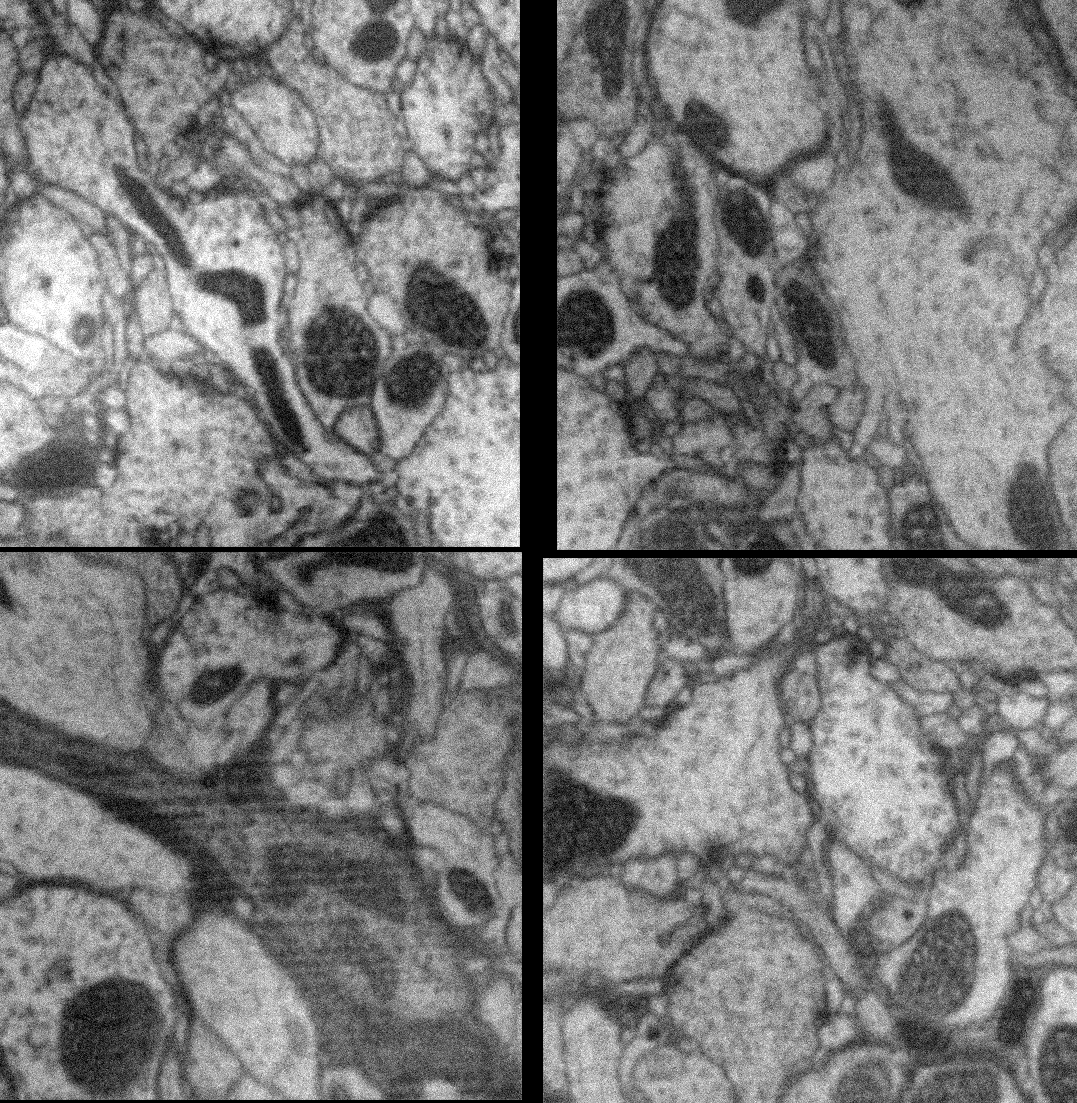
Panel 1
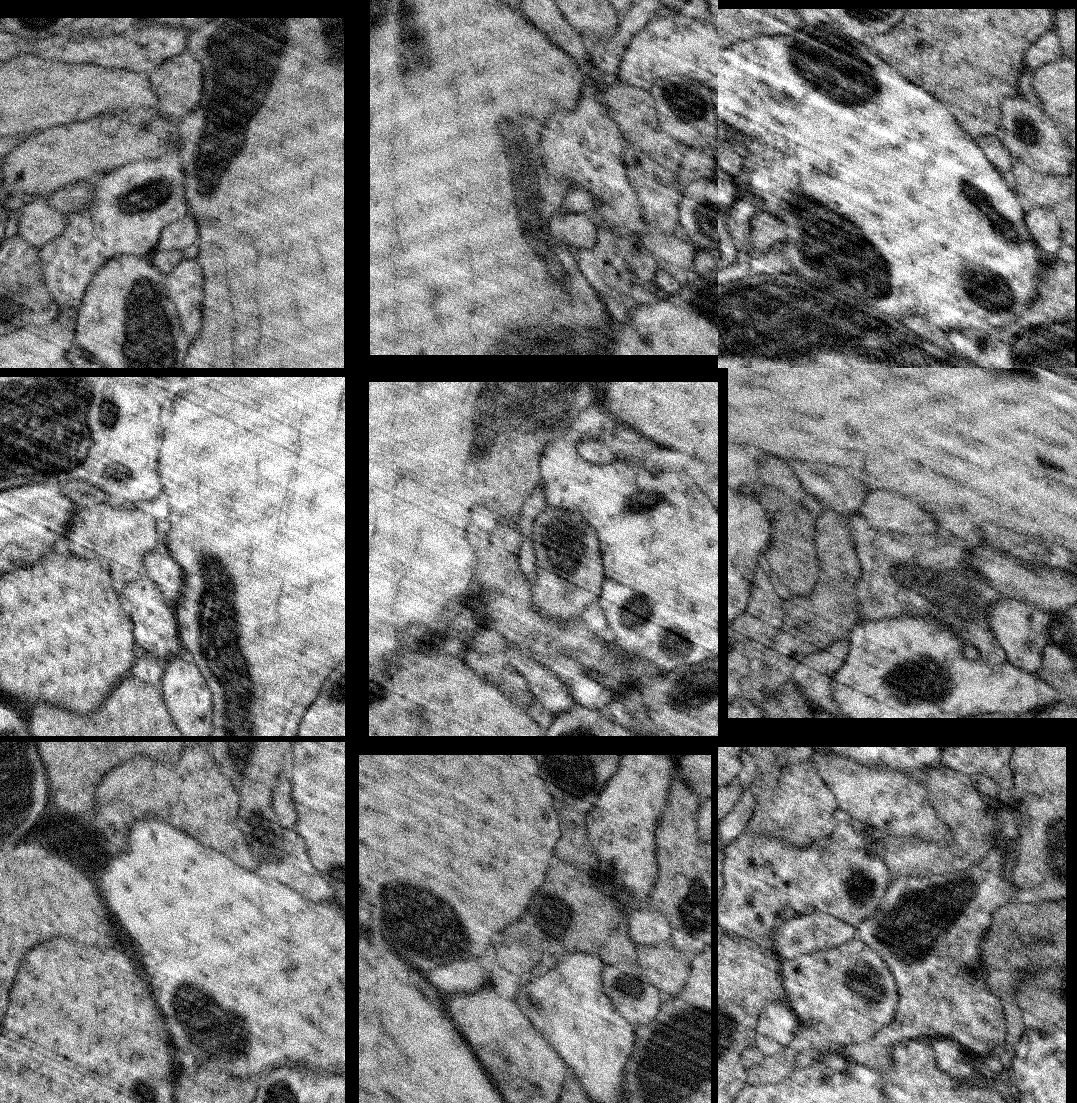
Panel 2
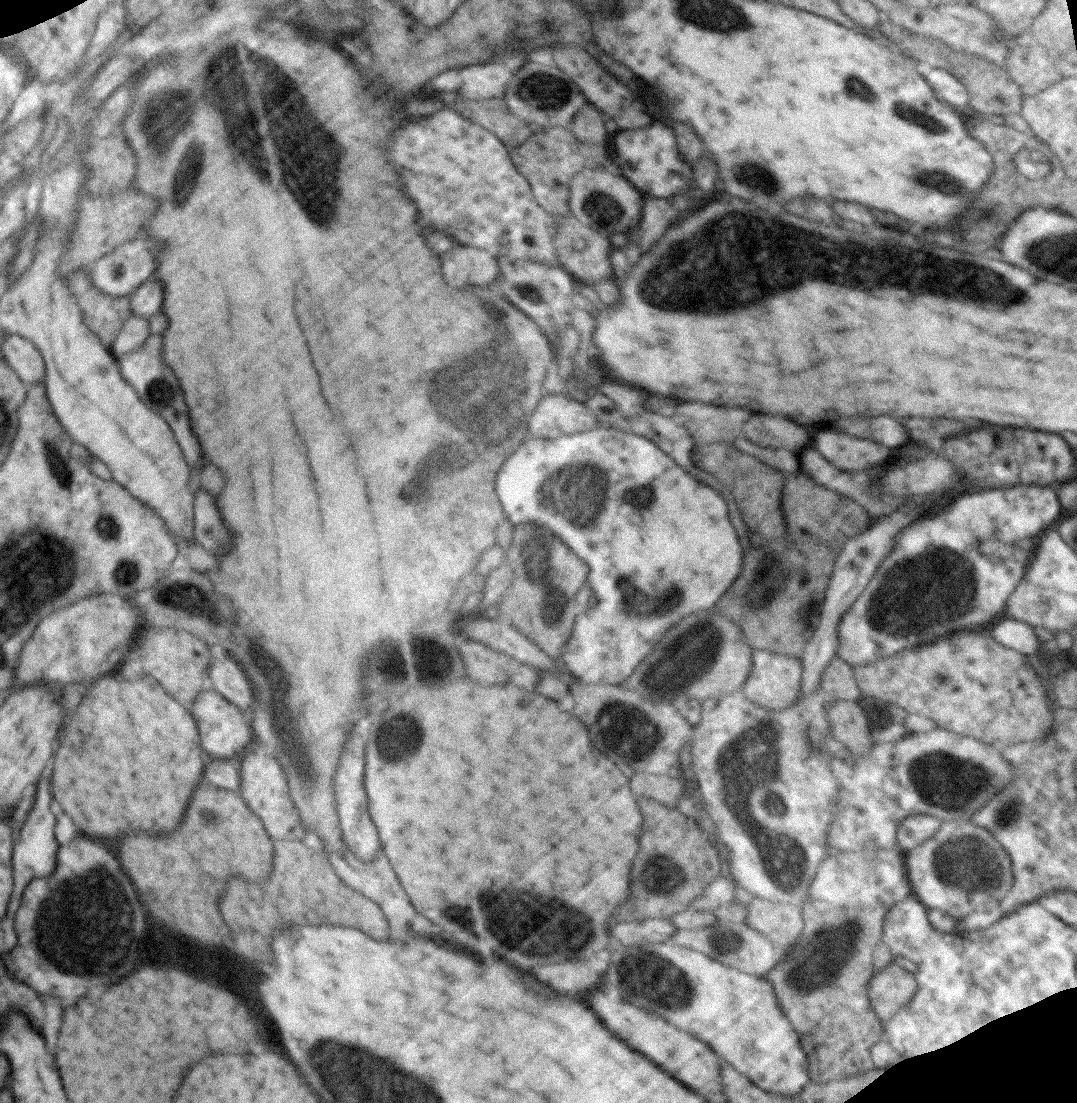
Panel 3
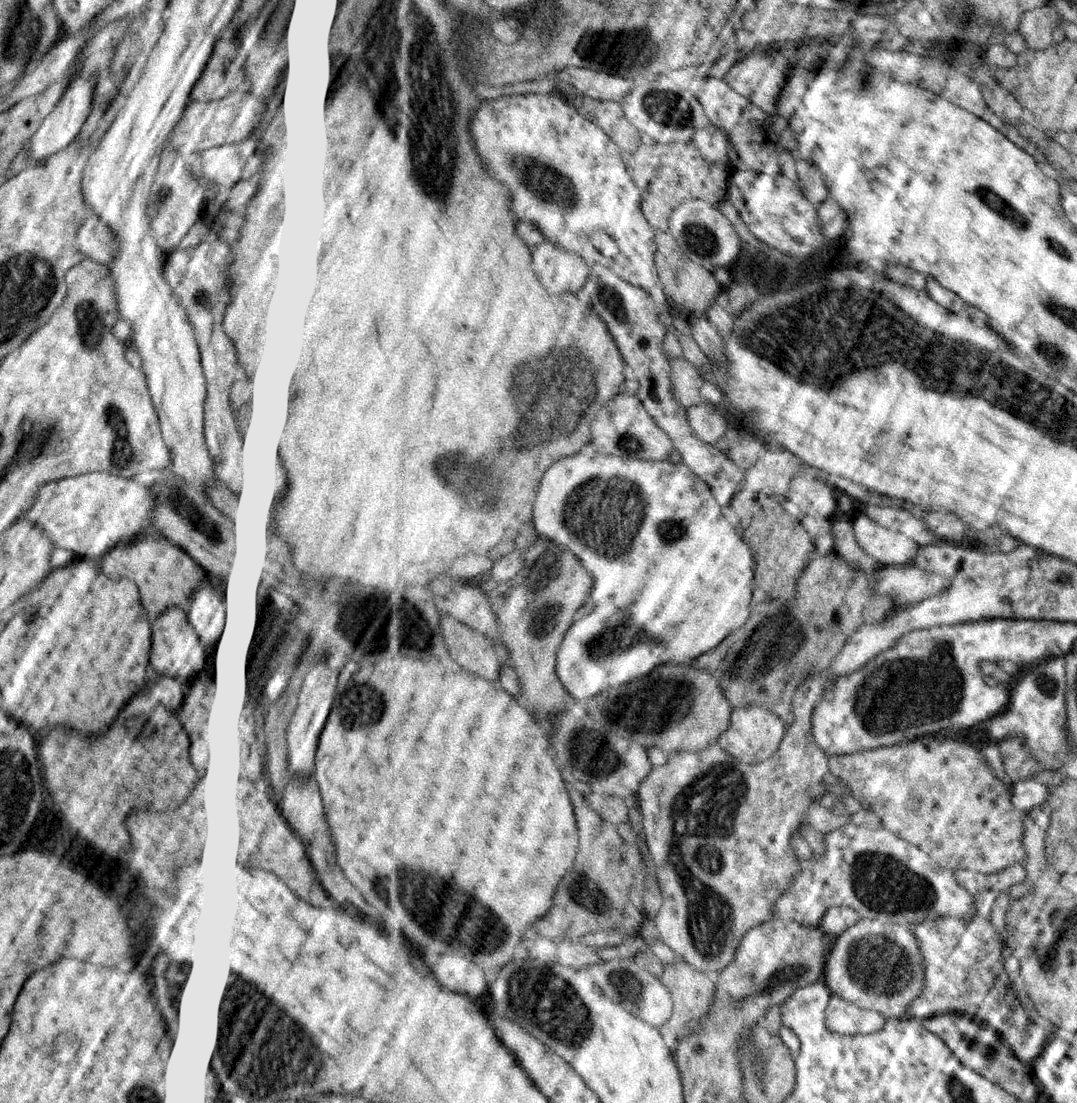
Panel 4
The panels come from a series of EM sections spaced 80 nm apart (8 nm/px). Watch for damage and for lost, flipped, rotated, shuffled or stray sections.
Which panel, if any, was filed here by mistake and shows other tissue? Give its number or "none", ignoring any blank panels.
1

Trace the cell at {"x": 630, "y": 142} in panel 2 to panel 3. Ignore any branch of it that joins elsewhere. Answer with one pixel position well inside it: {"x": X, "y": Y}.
{"x": 492, "y": 114}

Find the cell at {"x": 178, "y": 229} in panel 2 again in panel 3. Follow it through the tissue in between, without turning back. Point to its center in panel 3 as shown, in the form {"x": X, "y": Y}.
{"x": 145, "y": 302}

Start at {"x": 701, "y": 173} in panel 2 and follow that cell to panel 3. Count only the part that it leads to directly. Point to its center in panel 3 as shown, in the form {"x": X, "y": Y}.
{"x": 589, "y": 126}

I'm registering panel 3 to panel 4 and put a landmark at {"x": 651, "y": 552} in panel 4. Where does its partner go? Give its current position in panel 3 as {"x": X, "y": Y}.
{"x": 622, "y": 526}

